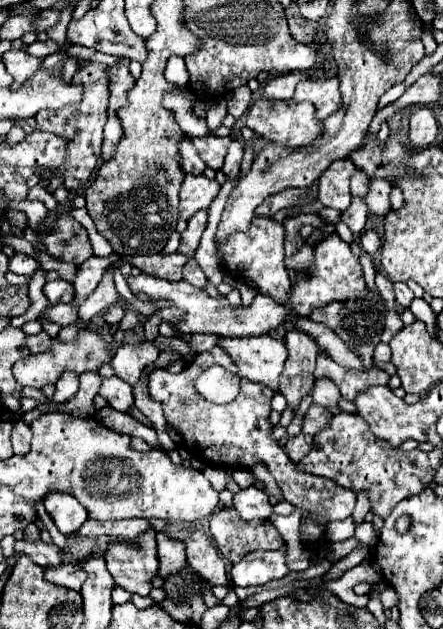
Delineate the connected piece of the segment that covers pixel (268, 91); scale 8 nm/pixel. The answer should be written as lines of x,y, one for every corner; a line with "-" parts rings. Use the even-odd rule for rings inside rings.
288,73
288,75
280,75
280,77
270,79
264,87
264,99
276,99
276,101
290,99
296,83
306,77
308,77
306,73

